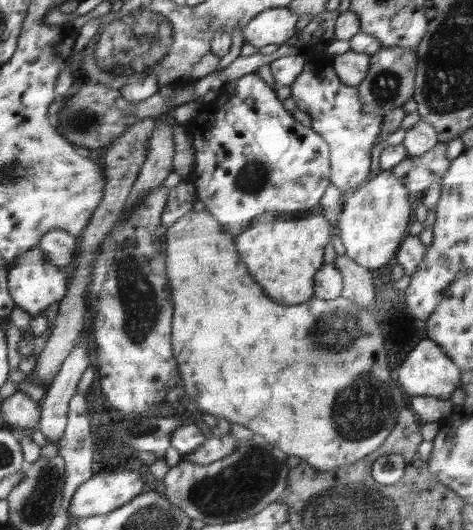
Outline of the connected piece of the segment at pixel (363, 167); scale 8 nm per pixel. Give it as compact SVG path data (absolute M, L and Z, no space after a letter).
M312 57L303 61L302 72L290 84L290 98L294 100L298 109L311 118L311 129L315 130L328 144L331 164L330 180L344 190L356 190L365 182L372 180L372 150L376 146L376 137L381 133L384 116L372 116L361 112L362 105L356 86L344 84L336 74L332 57Z

